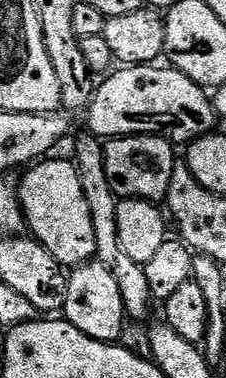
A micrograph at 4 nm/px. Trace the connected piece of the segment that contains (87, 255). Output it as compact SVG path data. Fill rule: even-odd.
M43 159L25 173L20 183L22 215L25 227L34 231L33 239L46 247L59 266L73 270L95 259L96 230L92 230L92 214L88 211L88 198L84 198L84 186L80 186L77 163L73 159L54 159Z

